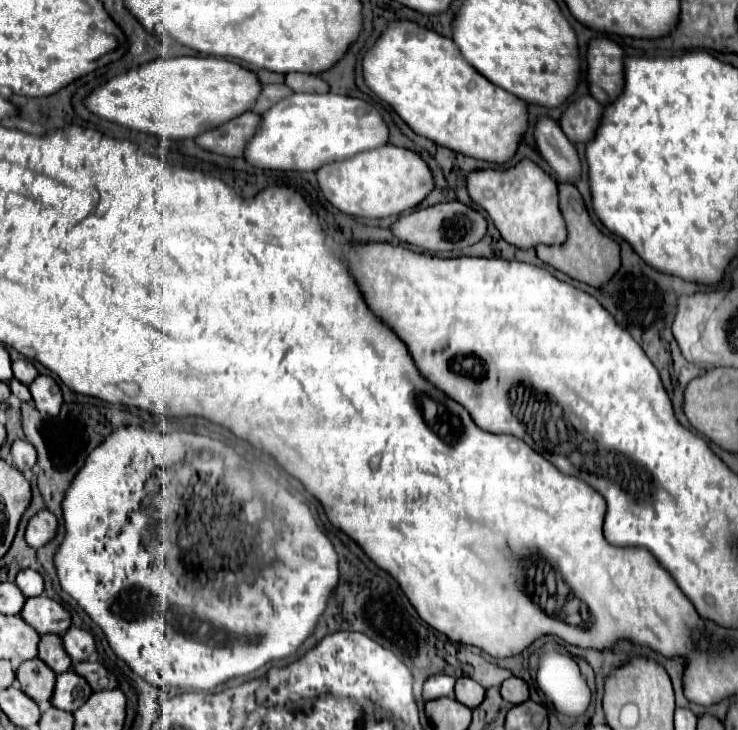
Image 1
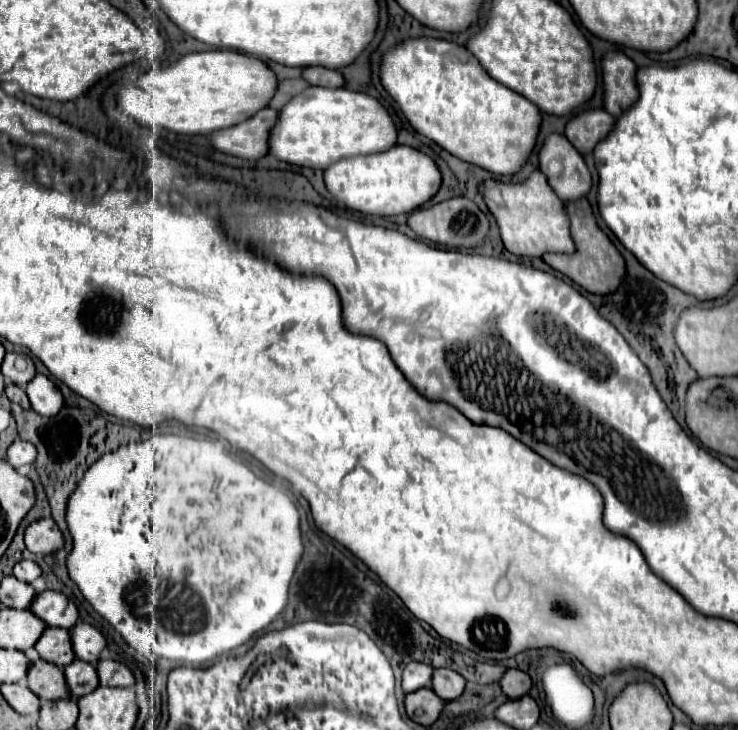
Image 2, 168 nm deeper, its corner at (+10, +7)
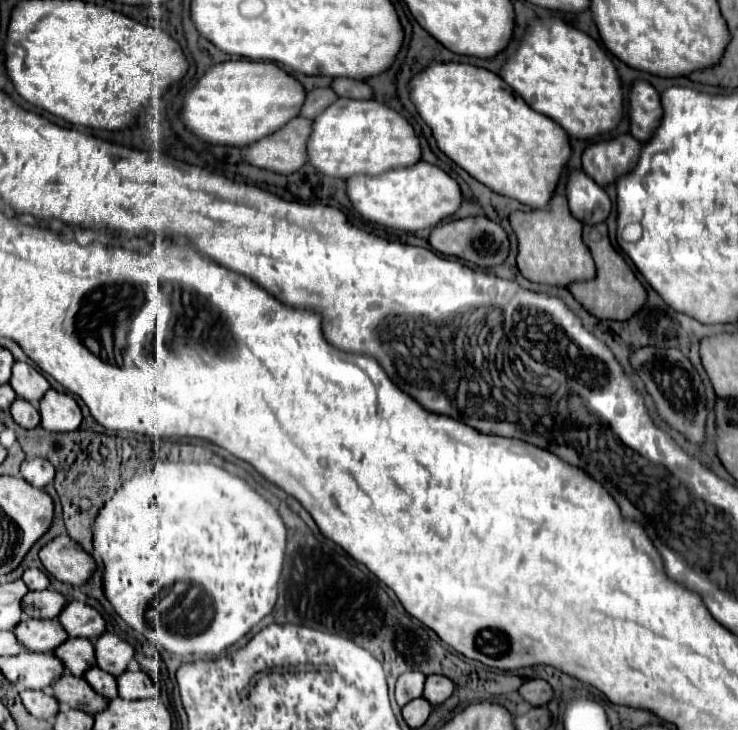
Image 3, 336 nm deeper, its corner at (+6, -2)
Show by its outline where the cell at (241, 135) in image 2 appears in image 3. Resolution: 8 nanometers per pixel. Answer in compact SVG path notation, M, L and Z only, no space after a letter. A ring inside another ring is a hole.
M292 118L286 126L274 134L252 142L242 148L242 156L248 164L278 174L292 174L306 164L302 146L306 146L306 134L310 132L308 118Z

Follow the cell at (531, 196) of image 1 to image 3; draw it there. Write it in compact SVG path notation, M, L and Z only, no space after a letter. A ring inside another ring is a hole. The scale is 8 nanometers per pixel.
M556 194L550 198L550 202L544 208L536 208L536 210L516 210L508 216L510 226L516 234L518 240L518 268L522 272L524 278L538 282L538 284L552 284L552 286L568 286L572 280L590 280L596 276L596 268L594 268L594 260L590 256L590 250L582 244L582 224L570 214L568 210L568 202L566 196Z

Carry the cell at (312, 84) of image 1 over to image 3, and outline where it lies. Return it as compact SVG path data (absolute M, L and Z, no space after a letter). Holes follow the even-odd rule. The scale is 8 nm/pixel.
M334 78L330 88L338 96L346 96L346 98L372 98L372 88L366 82L352 78Z

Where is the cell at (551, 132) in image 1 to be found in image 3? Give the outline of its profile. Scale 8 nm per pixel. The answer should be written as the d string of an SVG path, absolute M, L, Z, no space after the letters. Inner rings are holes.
M570 170L566 196L572 216L584 224L598 224L610 214L608 194L584 170Z

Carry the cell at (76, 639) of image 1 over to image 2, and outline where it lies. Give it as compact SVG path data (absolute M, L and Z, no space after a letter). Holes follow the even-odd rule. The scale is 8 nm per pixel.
M78 623L70 633L76 657L96 665L100 661L100 653L106 649L106 637L88 623Z

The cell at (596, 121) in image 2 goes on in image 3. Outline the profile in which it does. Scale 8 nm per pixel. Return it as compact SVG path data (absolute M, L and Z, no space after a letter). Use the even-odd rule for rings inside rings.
M618 134L614 140L598 140L590 144L582 152L582 168L590 178L594 178L594 182L606 186L614 182L614 174L622 174L622 170L628 170L634 158L638 158L638 140L630 134Z

